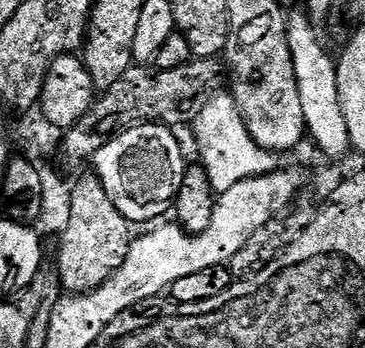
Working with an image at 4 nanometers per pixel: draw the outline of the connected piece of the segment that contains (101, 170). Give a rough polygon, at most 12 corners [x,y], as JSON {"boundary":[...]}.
{"boundary":[[162,124],[110,138],[93,158],[132,223],[158,222],[183,182]]}

